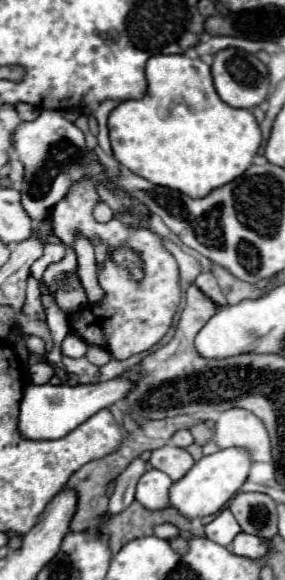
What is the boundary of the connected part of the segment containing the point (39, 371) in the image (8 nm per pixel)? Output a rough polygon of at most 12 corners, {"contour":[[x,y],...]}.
{"contour":[[34,363],[28,367],[30,381],[44,385],[54,375],[48,363]]}

